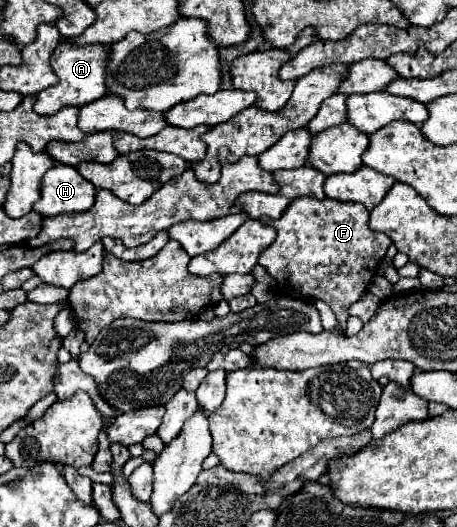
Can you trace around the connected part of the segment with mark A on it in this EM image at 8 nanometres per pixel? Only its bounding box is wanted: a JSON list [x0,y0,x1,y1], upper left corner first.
[34,40,110,116]

